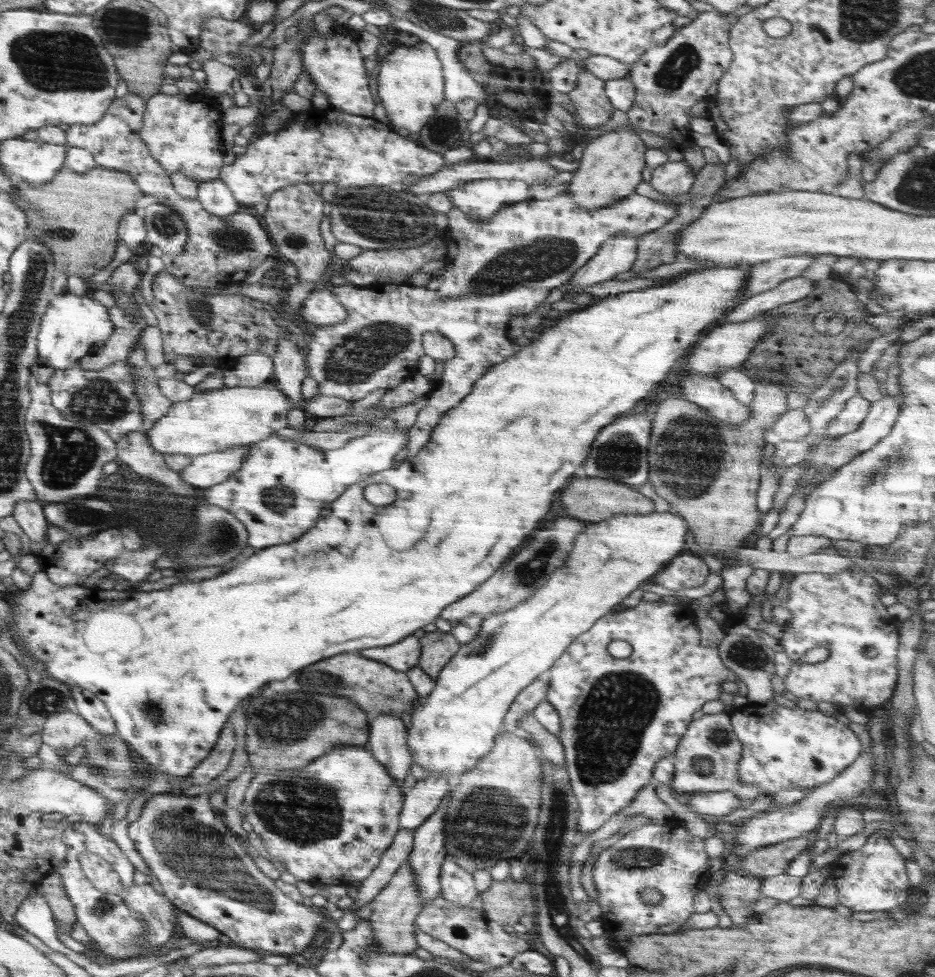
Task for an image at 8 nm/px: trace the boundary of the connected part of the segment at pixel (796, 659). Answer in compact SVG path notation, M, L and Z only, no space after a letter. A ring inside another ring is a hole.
M850 570L834 574L822 574L819 572L810 574L794 574L790 576L790 579L791 582L789 587L789 598L788 601L783 605L788 608L790 613L792 613L792 618L790 618L790 620L784 624L786 630L784 630L783 637L779 640L782 648L784 648L784 652L786 652L787 656L792 660L790 670L783 680L786 691L791 692L794 694L794 696L797 697L812 699L816 703L832 702L832 704L841 704L842 706L854 708L854 710L857 710L858 712L867 714L870 713L875 707L880 706L882 703L890 699L894 694L895 688L897 687L897 680L899 677L897 669L897 654L900 646L900 623L889 615L887 608L880 602L880 594L885 589L884 581L878 577L875 577L875 574L873 575L867 571L854 572ZM816 646L826 646L826 648L830 651L828 658L826 658L826 660L823 662L818 662L815 664L801 662L800 658L805 654L806 650L810 650L810 648L816 648Z

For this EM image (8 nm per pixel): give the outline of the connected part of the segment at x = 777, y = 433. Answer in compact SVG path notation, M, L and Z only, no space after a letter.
M790 409L780 415L774 425L770 427L767 440L775 445L783 440L800 440L804 437L810 437L810 434L814 432L810 428L810 422L808 422L803 409Z

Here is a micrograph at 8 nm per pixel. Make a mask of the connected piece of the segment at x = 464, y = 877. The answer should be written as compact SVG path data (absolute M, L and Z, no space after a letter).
M445 856L443 859L439 882L442 897L462 907L472 905L473 899L480 894L474 887L473 876L456 865L453 858Z

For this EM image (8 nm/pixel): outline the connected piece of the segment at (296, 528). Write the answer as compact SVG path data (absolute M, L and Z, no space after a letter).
M374 430L370 433L348 440L344 446L334 450L315 449L299 442L281 438L274 434L270 437L250 445L249 456L243 463L242 469L234 472L228 480L224 480L216 486L201 490L201 498L214 506L219 506L230 511L242 524L248 535L247 544L254 548L266 548L276 544L288 544L296 538L300 538L307 530L310 530L316 520L320 518L320 510L334 502L340 494L364 479L377 472L382 472L394 466L394 457L404 450L409 441L409 436L404 430Z

